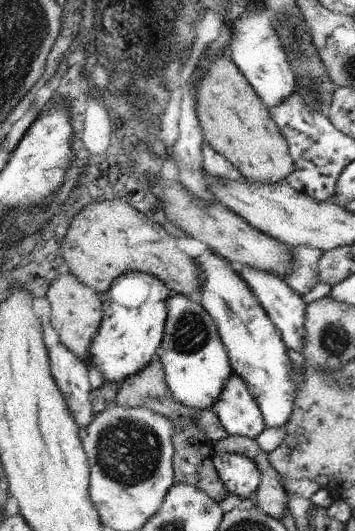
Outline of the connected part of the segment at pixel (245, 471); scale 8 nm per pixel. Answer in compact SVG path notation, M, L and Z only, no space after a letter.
M225 452L214 454L215 468L232 495L252 497L260 485L258 465L246 455Z

